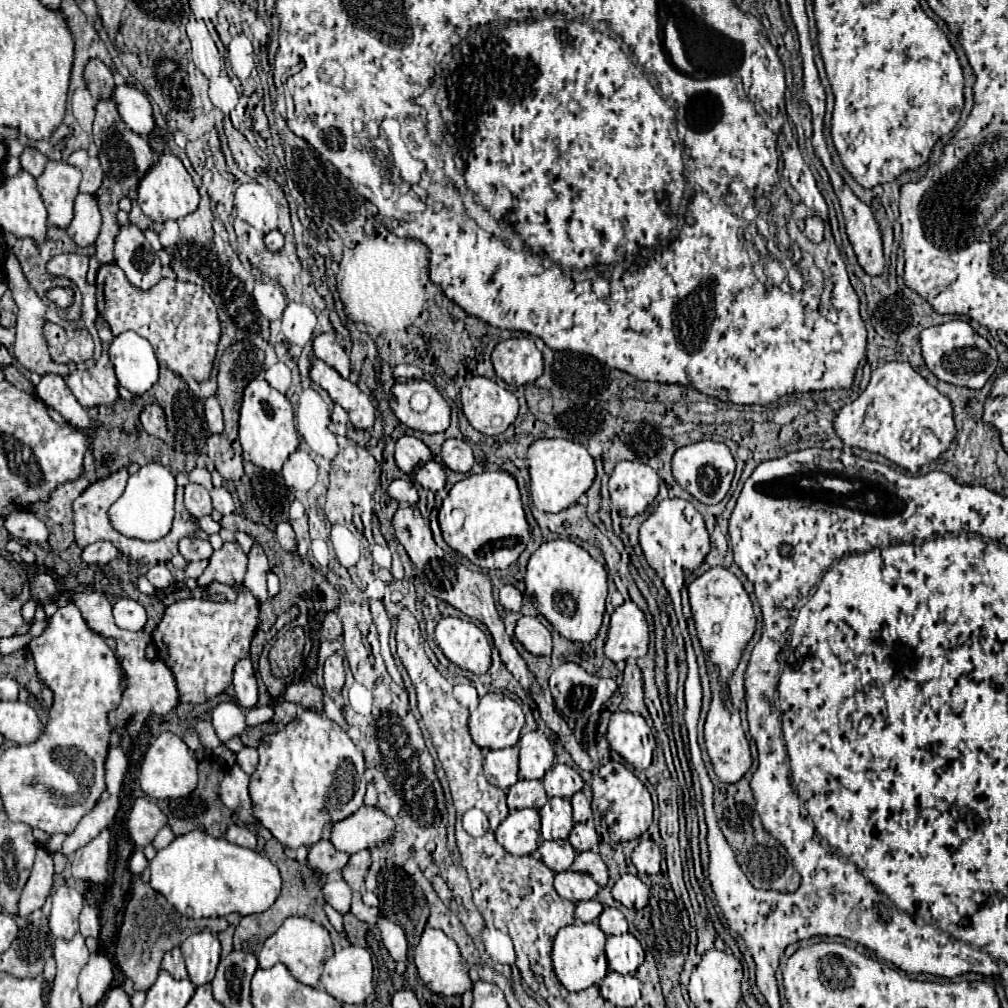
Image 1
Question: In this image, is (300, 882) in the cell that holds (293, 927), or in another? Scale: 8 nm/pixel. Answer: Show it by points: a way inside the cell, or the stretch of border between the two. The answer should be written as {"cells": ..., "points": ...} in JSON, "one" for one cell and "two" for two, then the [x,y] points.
{"cells":"two","points":[[257,955],[262,949],[264,942],[289,917],[300,916]]}

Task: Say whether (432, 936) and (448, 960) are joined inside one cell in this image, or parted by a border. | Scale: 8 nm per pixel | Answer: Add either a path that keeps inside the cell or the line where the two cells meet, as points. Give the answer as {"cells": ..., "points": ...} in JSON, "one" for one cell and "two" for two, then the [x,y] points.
{"cells":"one","points":[[446,960]]}

